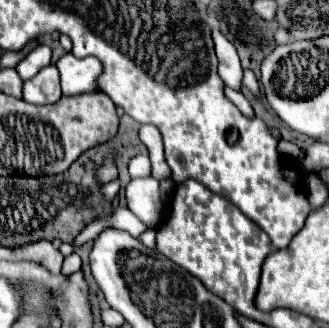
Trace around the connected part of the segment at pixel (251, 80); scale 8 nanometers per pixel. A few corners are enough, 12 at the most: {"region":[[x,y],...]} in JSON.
{"region":[[250,69],[244,71],[242,83],[260,99],[260,83]]}

